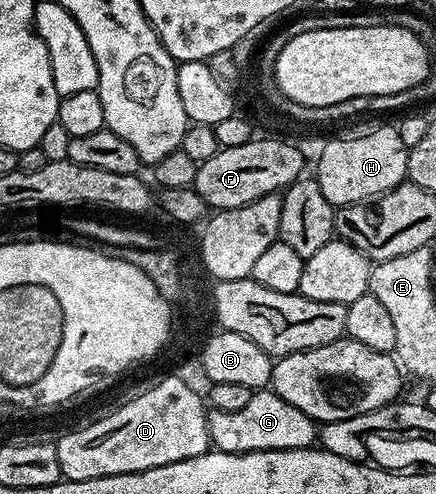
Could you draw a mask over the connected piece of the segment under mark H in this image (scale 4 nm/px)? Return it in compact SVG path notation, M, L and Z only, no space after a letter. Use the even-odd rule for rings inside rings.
M381 125L362 137L346 141L329 141L321 149L315 176L323 195L335 207L372 202L406 180L409 150L400 132L389 125Z

